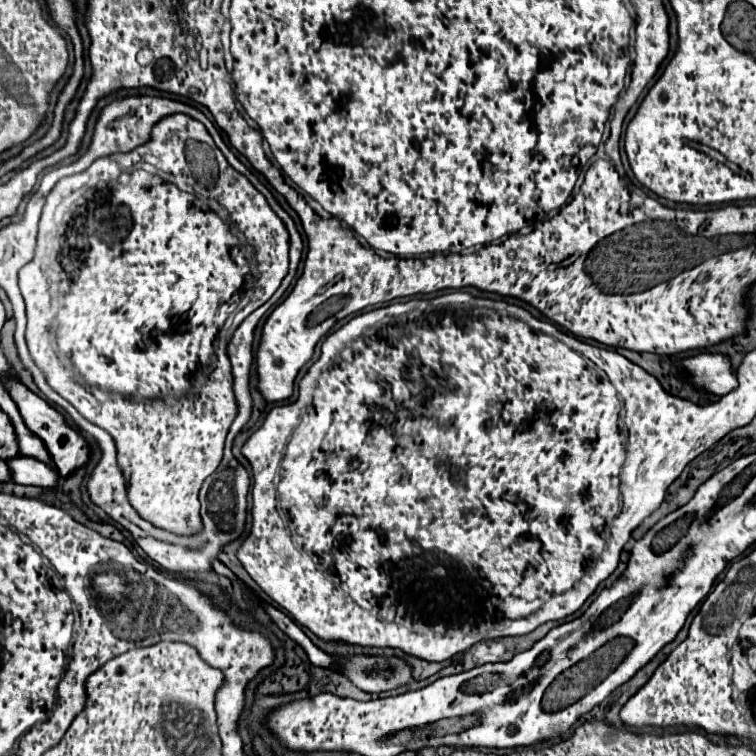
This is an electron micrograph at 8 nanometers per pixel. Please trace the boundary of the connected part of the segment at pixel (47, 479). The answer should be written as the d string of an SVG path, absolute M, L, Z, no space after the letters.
M14 456L12 460L6 462L12 474L12 480L16 484L26 484L26 486L40 486L40 488L52 488L58 484L56 472L42 464L40 460L34 460L32 456Z

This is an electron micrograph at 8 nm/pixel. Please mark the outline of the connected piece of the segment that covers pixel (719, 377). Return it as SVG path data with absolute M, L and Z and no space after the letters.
M696 354L682 360L680 370L690 374L696 388L704 388L716 396L724 396L738 386L730 362L722 354Z

